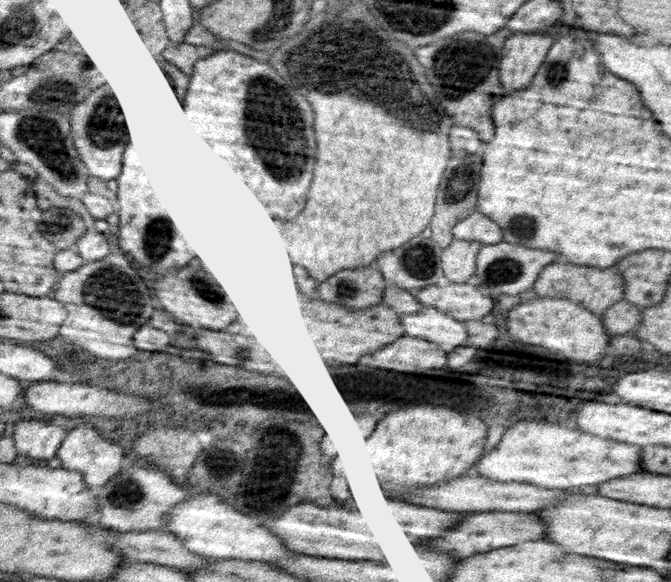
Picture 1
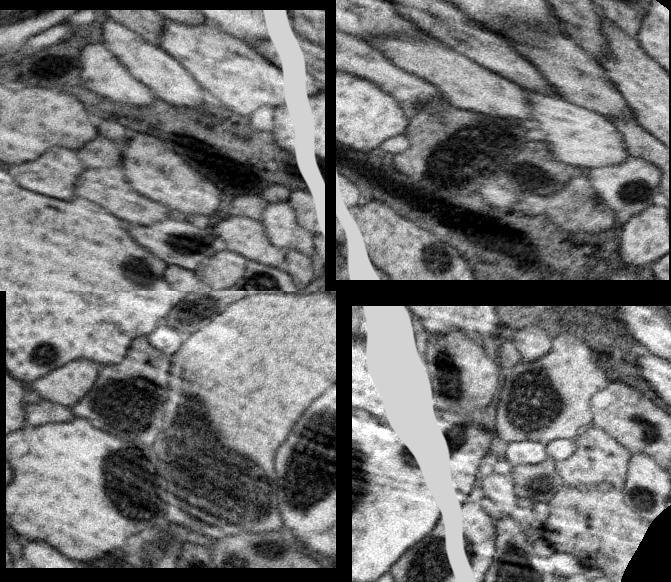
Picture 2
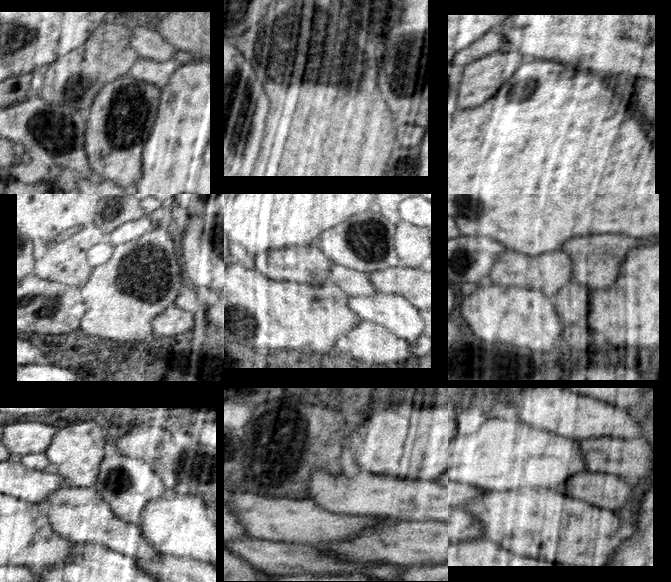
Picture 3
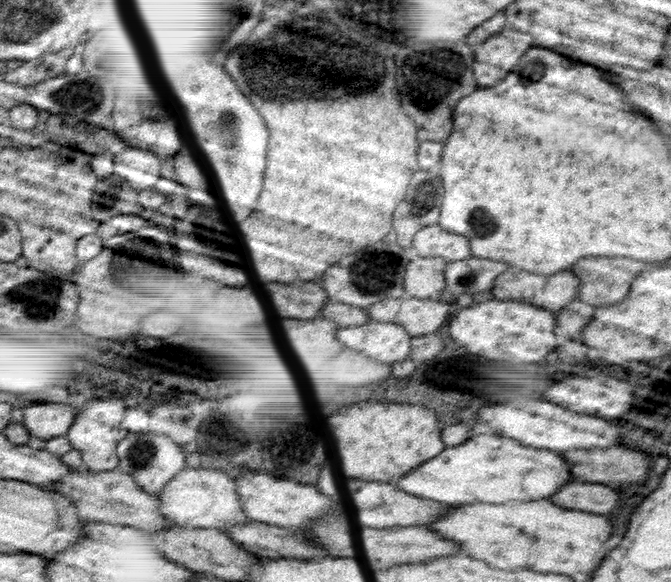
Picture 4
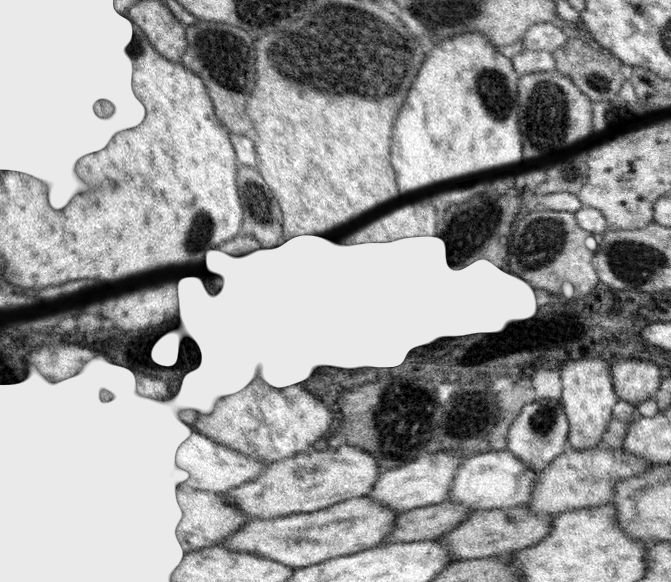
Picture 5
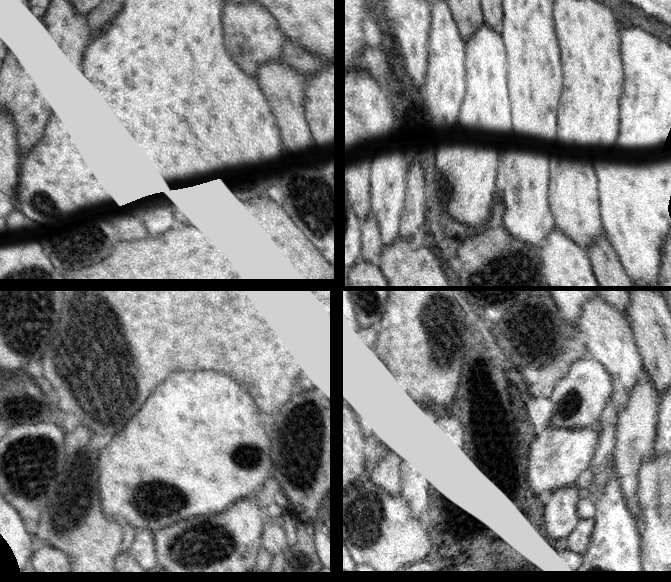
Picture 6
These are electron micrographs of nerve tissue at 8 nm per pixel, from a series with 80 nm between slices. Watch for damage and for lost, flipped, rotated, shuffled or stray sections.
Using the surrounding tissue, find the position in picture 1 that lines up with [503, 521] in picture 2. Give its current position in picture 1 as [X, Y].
[76, 175]

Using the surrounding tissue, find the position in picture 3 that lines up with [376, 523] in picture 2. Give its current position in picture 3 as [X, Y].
[191, 131]

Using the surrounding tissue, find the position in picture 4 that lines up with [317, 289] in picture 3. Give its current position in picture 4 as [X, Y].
[313, 325]

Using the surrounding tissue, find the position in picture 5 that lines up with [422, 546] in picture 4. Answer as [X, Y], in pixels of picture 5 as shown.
[231, 541]

